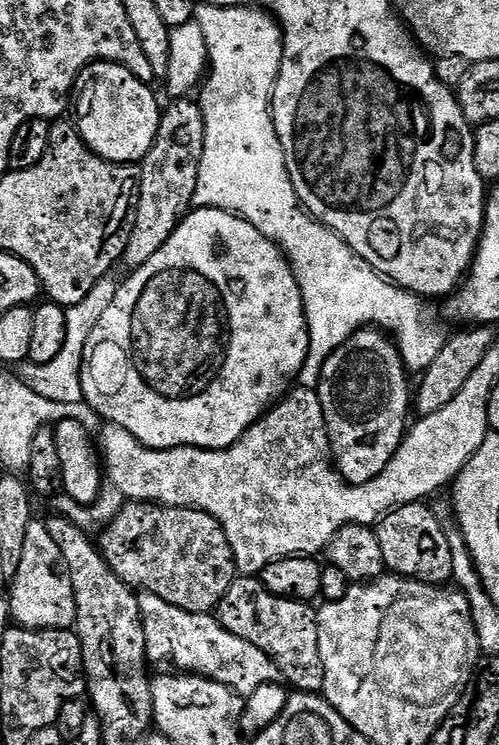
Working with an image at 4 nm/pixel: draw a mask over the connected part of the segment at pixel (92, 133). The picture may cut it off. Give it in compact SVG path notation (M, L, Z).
M98 60L80 71L74 85L74 123L80 137L88 143L91 152L97 152L104 160L112 160L116 164L136 164L143 161L144 155L154 146L154 138L160 125L161 101L156 101L153 89L143 84L126 66L116 64L113 60Z

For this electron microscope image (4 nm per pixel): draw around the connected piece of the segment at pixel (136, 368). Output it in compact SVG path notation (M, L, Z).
M196 208L173 228L176 229L172 237L125 284L117 287L114 302L110 302L110 306L106 306L106 314L98 318L82 358L80 377L83 403L89 404L104 422L122 426L134 434L134 438L138 438L138 442L142 442L146 448L228 448L231 444L237 444L299 377L308 353L308 319L304 313L304 299L292 267L288 265L288 257L249 220L242 219L234 212L223 212L221 208Z

